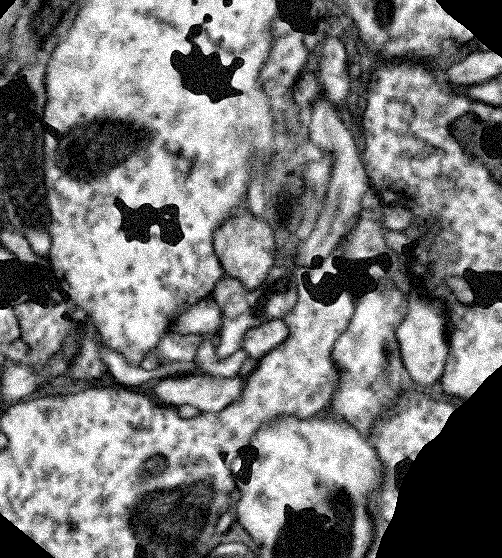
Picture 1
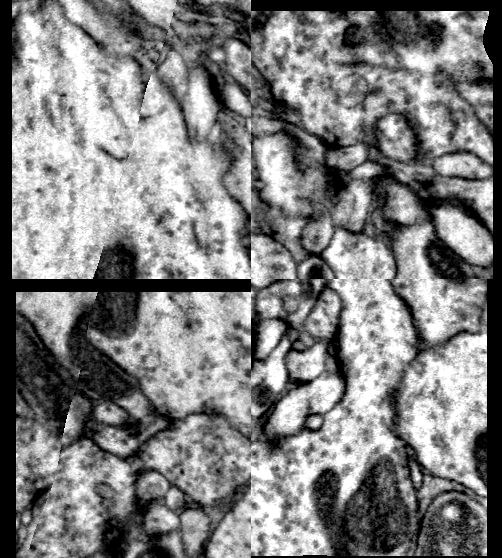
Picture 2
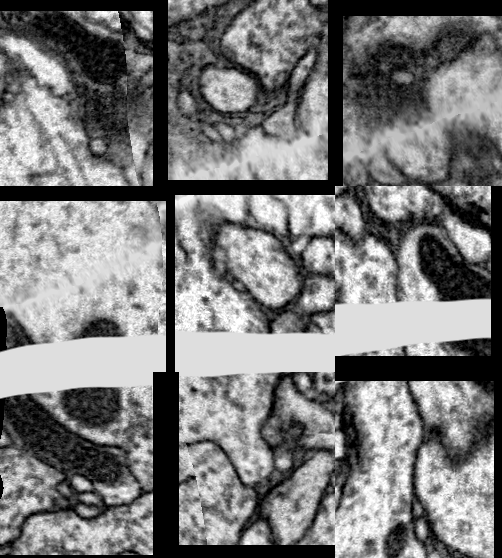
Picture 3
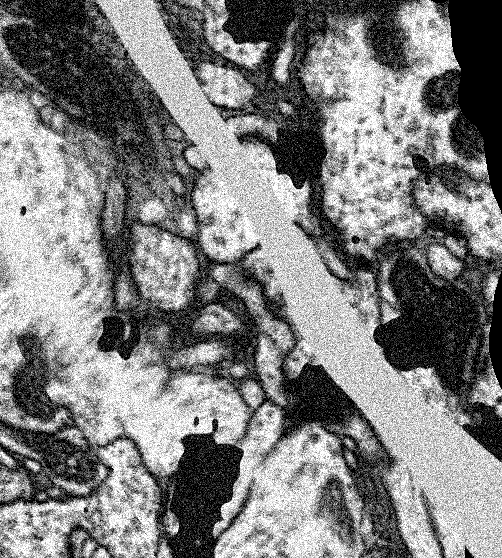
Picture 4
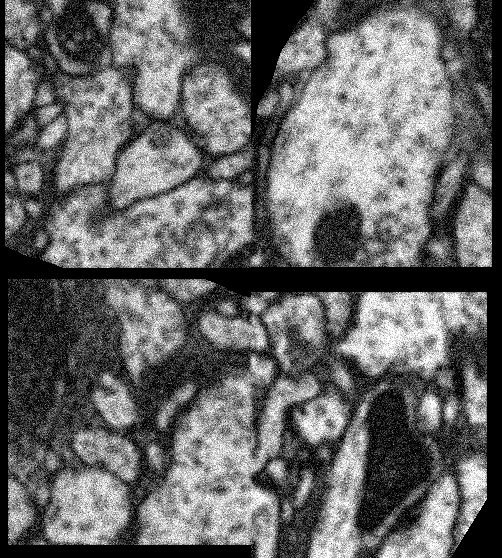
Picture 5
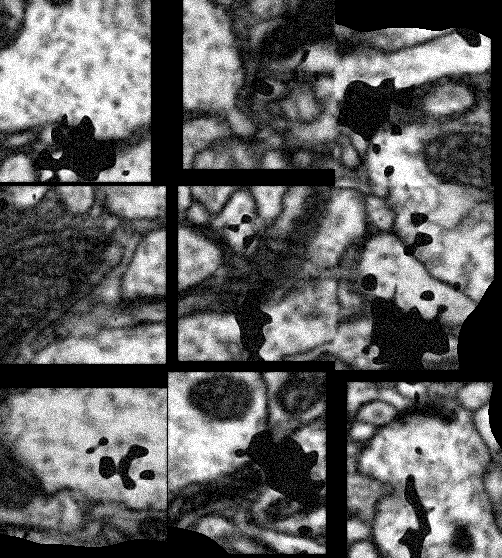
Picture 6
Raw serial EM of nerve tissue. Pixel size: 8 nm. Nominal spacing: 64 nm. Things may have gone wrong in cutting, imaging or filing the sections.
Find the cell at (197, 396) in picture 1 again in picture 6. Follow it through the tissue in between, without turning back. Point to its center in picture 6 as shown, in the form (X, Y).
(388, 269)

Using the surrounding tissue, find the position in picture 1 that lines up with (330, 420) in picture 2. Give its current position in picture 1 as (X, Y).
(196, 420)

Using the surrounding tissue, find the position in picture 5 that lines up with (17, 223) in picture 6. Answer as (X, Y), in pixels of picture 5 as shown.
(88, 382)

